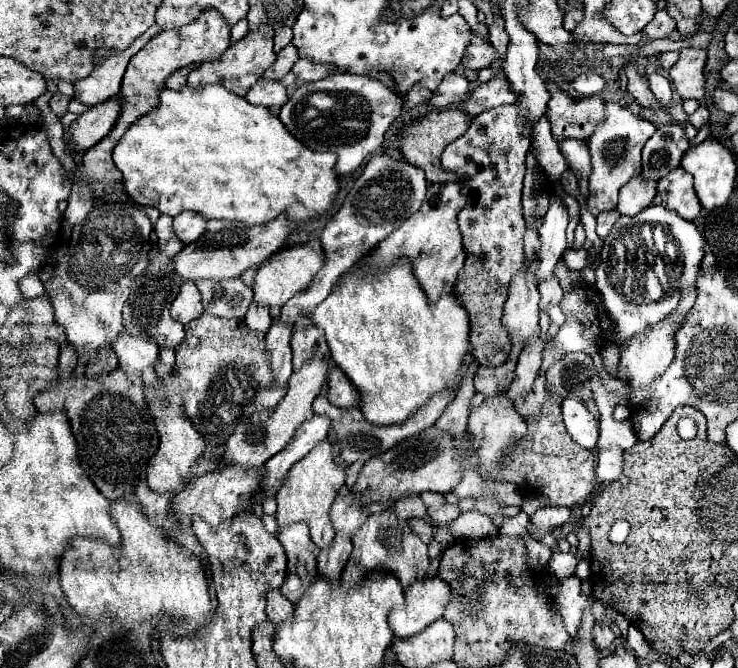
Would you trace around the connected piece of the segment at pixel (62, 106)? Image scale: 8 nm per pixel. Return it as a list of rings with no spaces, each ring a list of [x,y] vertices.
[[[57,92],[57,94],[53,94],[53,98],[49,100],[49,106],[51,106],[51,110],[53,110],[53,114],[61,118],[61,116],[63,116],[63,114],[67,112],[67,106],[69,106],[69,98]]]

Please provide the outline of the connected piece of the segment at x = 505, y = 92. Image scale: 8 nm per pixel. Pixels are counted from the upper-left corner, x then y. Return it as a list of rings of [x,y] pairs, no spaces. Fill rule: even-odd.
[[[497,74],[493,80],[479,84],[469,94],[463,112],[469,114],[469,118],[475,118],[477,114],[489,108],[497,108],[501,104],[513,104],[513,102],[517,102],[517,94],[513,94],[513,88],[507,84],[507,78],[503,74]]]

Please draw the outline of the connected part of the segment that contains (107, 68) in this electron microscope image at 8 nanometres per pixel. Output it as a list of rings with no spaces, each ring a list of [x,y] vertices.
[[[157,27],[149,28],[125,52],[111,54],[111,56],[103,58],[101,64],[97,64],[95,70],[87,78],[83,78],[75,84],[75,98],[89,106],[95,106],[95,104],[107,102],[109,98],[115,98],[121,90],[121,78],[125,74],[125,68],[127,68],[131,56],[135,56],[135,52],[139,48],[143,48],[143,45],[147,44],[158,30]]]

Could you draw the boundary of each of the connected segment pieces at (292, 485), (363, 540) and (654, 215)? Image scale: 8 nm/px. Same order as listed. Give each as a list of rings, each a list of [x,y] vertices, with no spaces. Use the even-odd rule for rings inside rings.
[[[329,440],[319,442],[309,454],[305,454],[297,464],[291,466],[281,490],[275,494],[277,526],[285,528],[305,522],[309,526],[309,536],[313,538],[313,544],[317,544],[319,548],[329,548],[335,536],[335,530],[329,520],[329,508],[343,484],[345,484],[345,472],[339,464],[335,464],[331,442]]]
[[[391,510],[371,514],[353,538],[353,552],[343,570],[341,584],[355,586],[357,582],[363,582],[365,574],[371,574],[373,570],[385,570],[391,572],[401,582],[403,588],[407,588],[413,580],[427,576],[427,568],[429,568],[427,558],[429,558],[427,546],[421,542],[417,534],[411,532],[407,520],[399,520]]]
[[[649,206],[641,210],[637,216],[621,216],[615,226],[609,230],[607,238],[603,240],[601,258],[597,266],[597,290],[603,296],[605,310],[609,318],[613,320],[613,342],[623,344],[633,334],[645,330],[651,324],[661,322],[671,310],[675,310],[681,302],[681,296],[685,296],[691,288],[695,288],[701,260],[703,260],[703,246],[705,238],[701,236],[699,228],[685,218],[679,218],[679,214],[673,214],[673,210],[667,210],[663,206]],[[653,272],[657,276],[657,290],[649,290],[647,286],[647,274]]]

